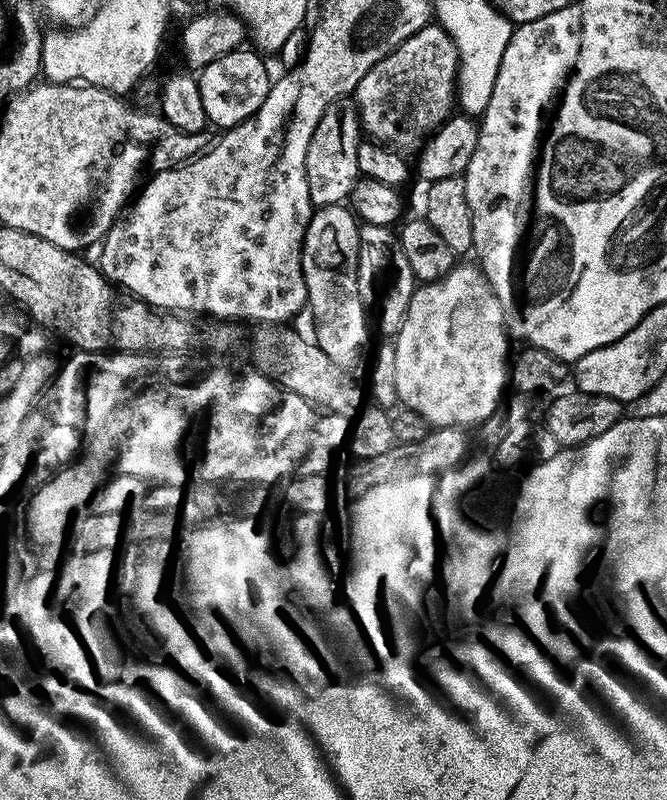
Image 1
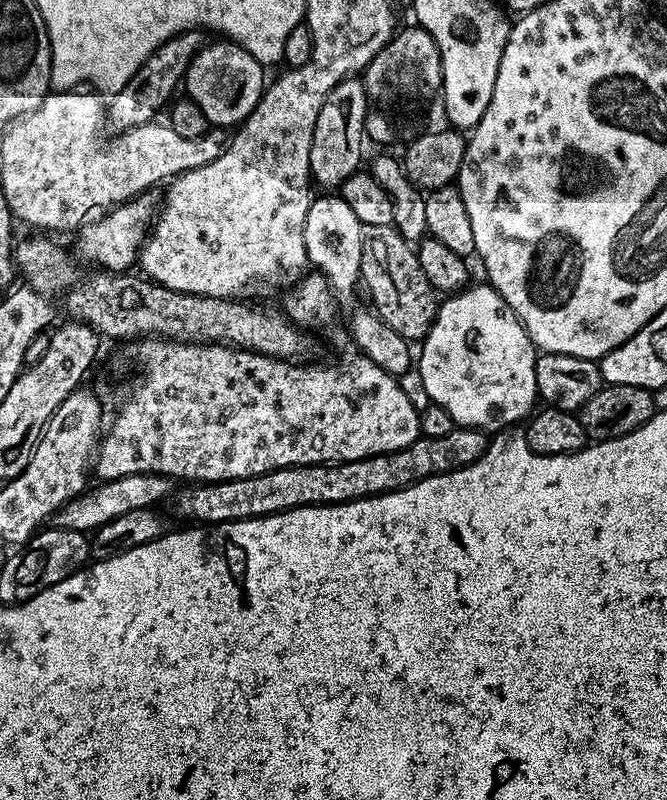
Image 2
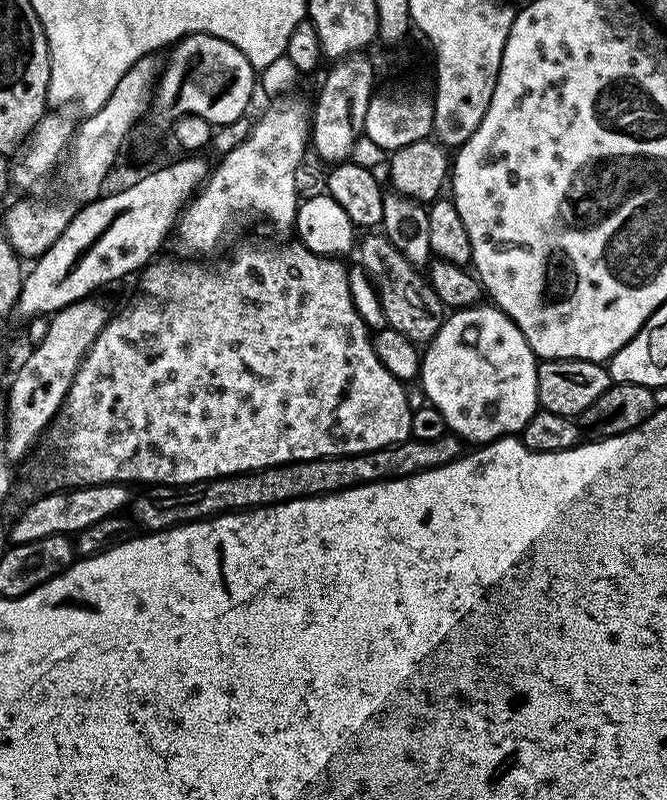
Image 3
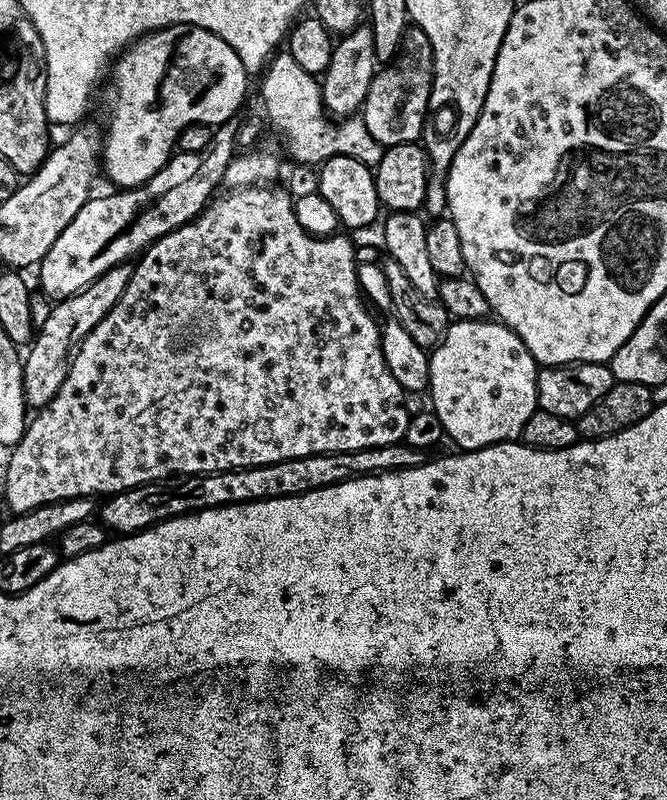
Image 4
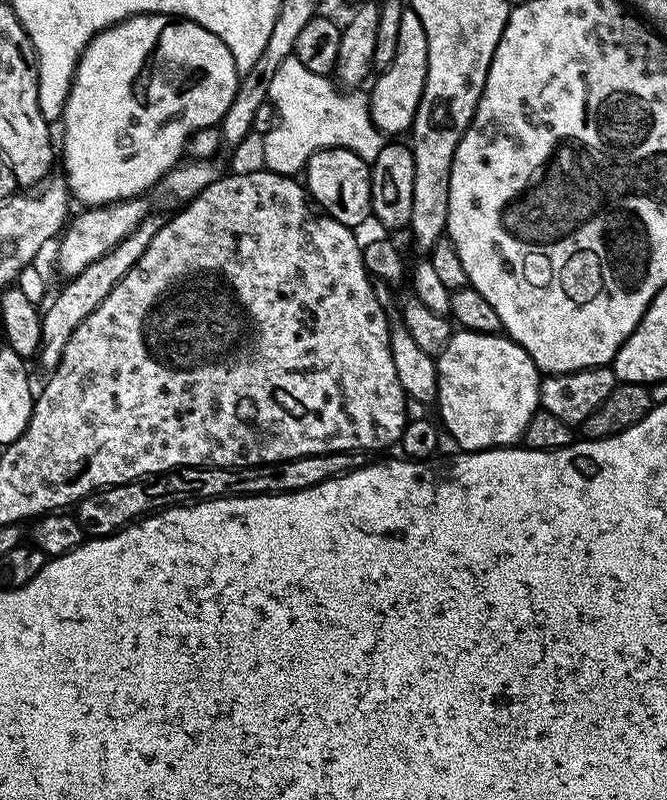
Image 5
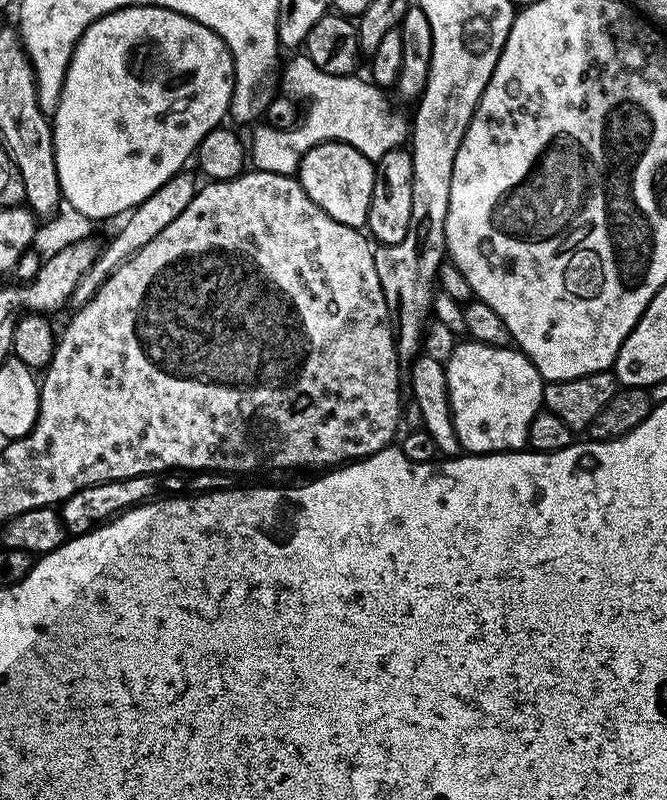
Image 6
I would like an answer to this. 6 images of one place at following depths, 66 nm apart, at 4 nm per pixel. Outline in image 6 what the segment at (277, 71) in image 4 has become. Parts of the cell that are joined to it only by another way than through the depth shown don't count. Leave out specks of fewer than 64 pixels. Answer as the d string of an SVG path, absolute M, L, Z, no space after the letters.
M303 54L297 56L289 62L284 68L284 77L281 78L280 84L283 95L291 97L296 102L305 100L308 105L302 108L302 115L299 117L295 127L288 131L280 131L269 126L261 126L252 136L252 144L250 140L250 164L257 172L273 172L274 174L282 174L283 176L293 175L299 169L301 158L310 151L314 146L319 144L349 144L354 146L354 150L358 150L358 154L362 154L367 160L376 162L381 153L386 151L394 151L399 149L401 145L409 139L410 136L410 120L406 115L395 112L388 105L388 100L383 91L372 83L371 79L360 77L360 74L350 76L335 76L334 74L326 74L322 70L318 70L318 66L314 66L314 62L310 62L310 58Z

